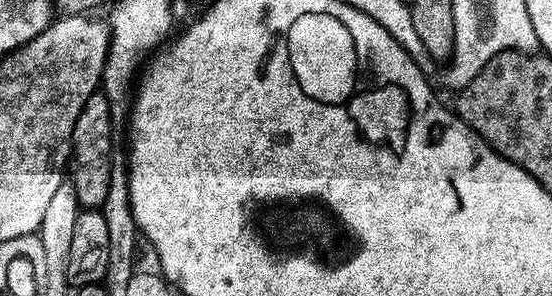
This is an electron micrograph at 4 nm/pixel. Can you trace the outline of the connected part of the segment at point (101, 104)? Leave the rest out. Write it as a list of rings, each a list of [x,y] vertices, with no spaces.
[[[102,92],[88,96],[84,108],[80,108],[80,116],[76,116],[76,128],[72,128],[68,180],[76,190],[79,207],[87,210],[98,210],[108,200],[110,156],[116,150],[114,134],[110,131],[110,102],[105,97],[109,98]]]

